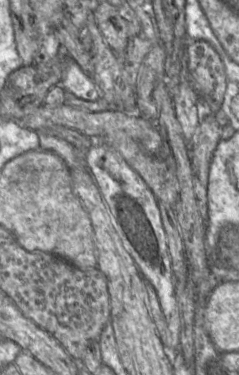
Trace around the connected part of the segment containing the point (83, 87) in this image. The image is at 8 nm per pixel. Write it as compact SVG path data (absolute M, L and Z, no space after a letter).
M69 56L65 60L61 86L65 91L85 101L96 101L102 95L92 77L83 72L80 66Z

